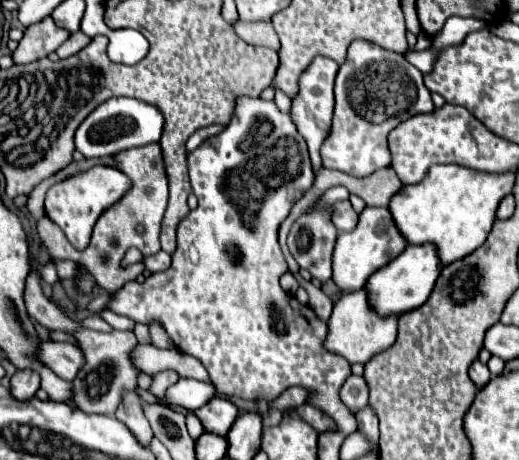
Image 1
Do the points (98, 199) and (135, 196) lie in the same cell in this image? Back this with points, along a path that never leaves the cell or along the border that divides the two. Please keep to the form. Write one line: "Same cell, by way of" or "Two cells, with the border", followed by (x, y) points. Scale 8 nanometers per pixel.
Two cells, with the border (91, 238), (93, 228), (100, 215), (110, 205), (121, 199), (121, 196), (124, 196), (124, 193), (129, 189), (128, 177), (114, 166)

